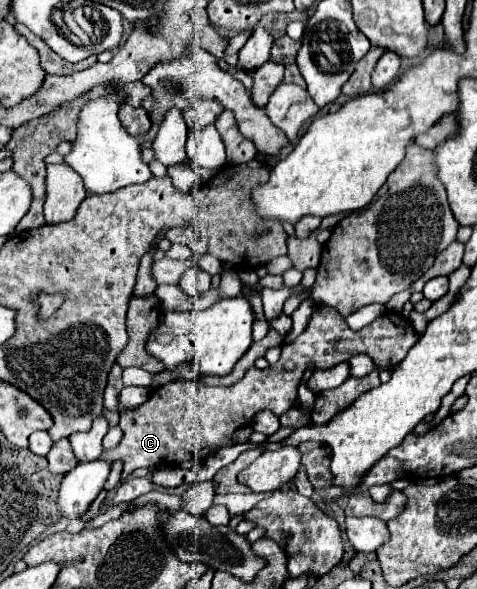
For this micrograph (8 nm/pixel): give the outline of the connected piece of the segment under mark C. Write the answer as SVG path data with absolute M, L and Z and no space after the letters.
M317 305L307 329L293 343L281 345L281 357L275 365L267 369L251 367L245 377L231 387L207 387L199 381L169 381L161 385L147 403L137 409L121 411L119 425L125 433L123 441L101 457L109 461L121 459L125 463L121 479L139 467L175 465L185 459L203 461L211 449L223 447L235 429L249 427L257 411L269 409L279 417L287 409L296 407L297 385L309 365L313 369L329 369L355 355L369 355L377 367L393 369L417 343L417 333L403 315L391 311L383 315L385 317L377 317L371 325L355 333L337 311Z

